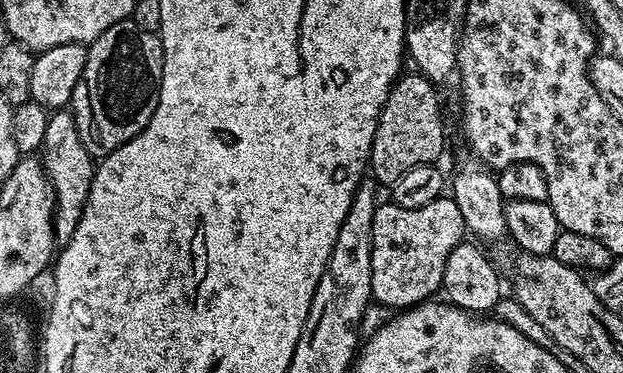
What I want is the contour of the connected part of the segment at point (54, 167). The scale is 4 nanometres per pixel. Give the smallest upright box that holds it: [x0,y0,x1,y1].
[41,111,96,242]

